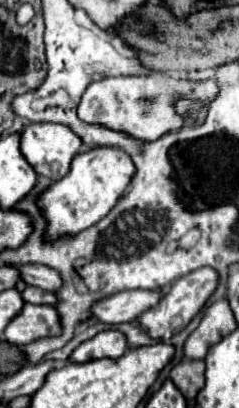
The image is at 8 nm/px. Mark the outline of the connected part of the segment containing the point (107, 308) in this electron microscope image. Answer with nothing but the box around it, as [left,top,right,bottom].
[93,289,161,325]

